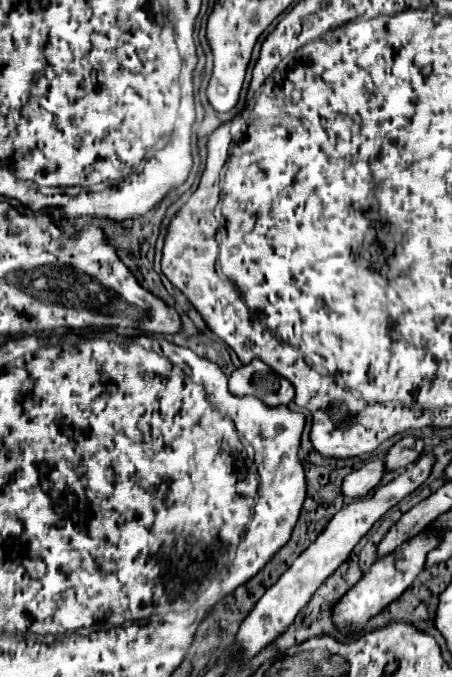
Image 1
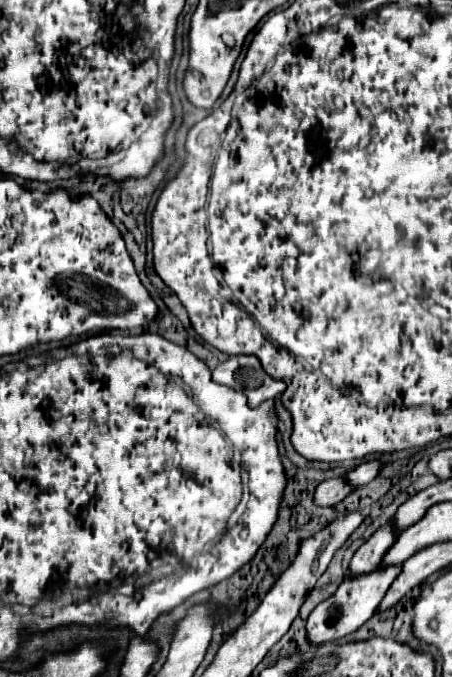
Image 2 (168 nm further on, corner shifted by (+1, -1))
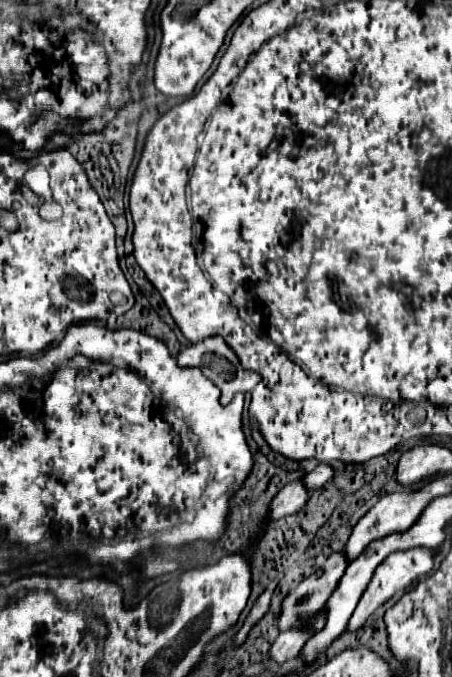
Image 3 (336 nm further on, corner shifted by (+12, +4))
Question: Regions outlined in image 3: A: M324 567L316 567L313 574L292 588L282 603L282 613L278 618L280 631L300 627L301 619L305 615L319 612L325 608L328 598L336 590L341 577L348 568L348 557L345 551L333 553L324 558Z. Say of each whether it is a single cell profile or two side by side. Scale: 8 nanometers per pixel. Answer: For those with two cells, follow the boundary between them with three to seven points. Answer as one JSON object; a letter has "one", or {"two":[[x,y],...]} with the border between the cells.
{"A":"one"}

